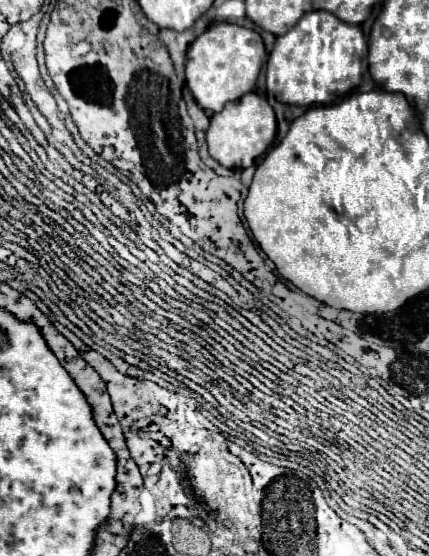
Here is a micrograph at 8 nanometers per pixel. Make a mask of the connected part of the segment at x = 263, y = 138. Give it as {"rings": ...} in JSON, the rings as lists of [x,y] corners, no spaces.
{"rings":[[[250,92],[241,99],[225,105],[221,113],[211,117],[211,125],[206,132],[209,155],[219,161],[227,169],[245,169],[255,163],[259,155],[265,154],[275,139],[277,121],[273,107],[267,99],[257,93]]]}

